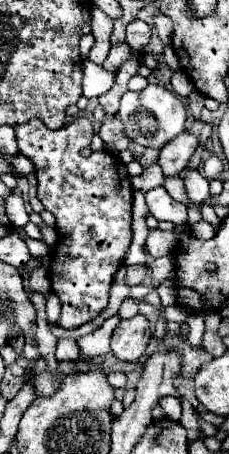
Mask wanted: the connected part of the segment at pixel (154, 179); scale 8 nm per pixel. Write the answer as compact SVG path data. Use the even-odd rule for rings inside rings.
M155 163L146 168L141 175L130 178L133 191L141 191L144 194L150 189L163 185L163 172Z

